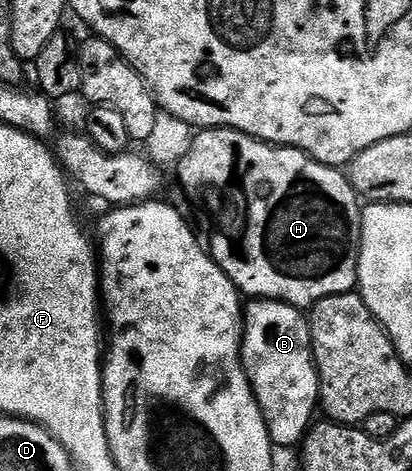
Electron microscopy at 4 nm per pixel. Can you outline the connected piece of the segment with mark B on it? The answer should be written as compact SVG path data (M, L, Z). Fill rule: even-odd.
M255 299L241 317L243 370L255 392L272 446L295 445L316 420L319 400L319 372L311 354L311 326L308 318L284 301Z

